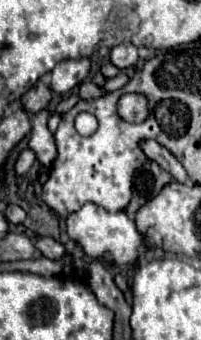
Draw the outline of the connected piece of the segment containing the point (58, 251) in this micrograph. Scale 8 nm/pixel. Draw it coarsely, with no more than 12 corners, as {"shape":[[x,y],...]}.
{"shape":[[50,236],[38,238],[36,248],[50,260],[66,254],[62,244]]}

